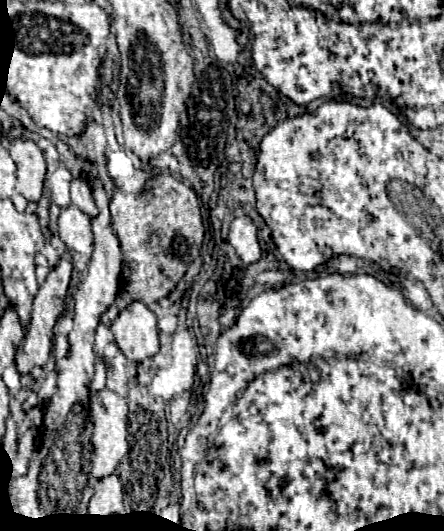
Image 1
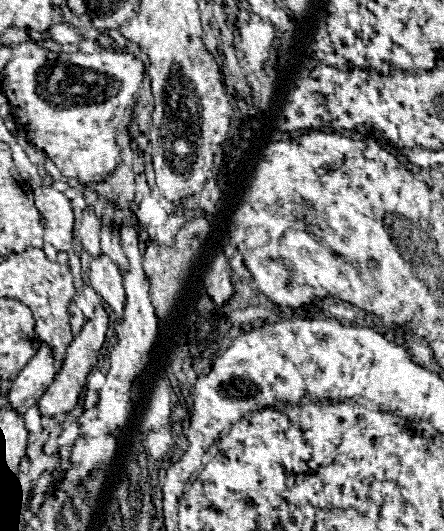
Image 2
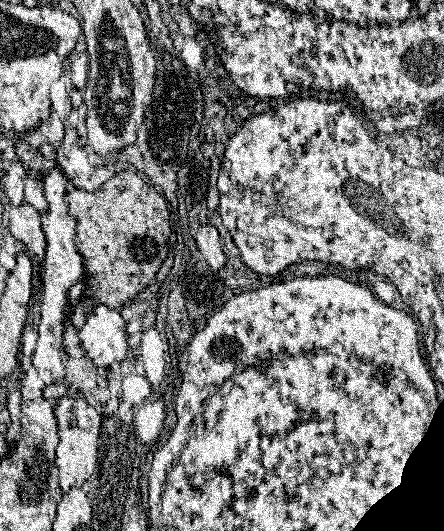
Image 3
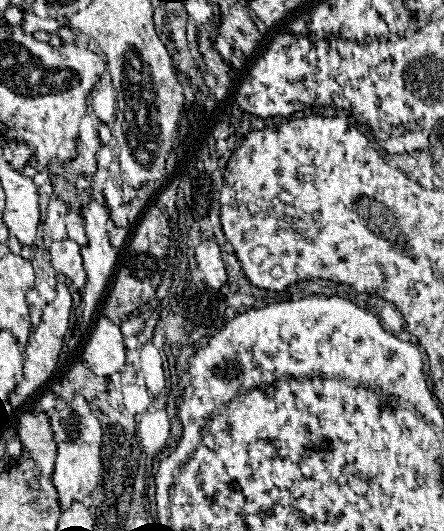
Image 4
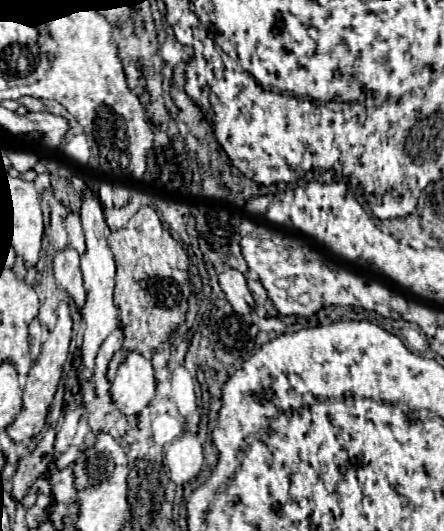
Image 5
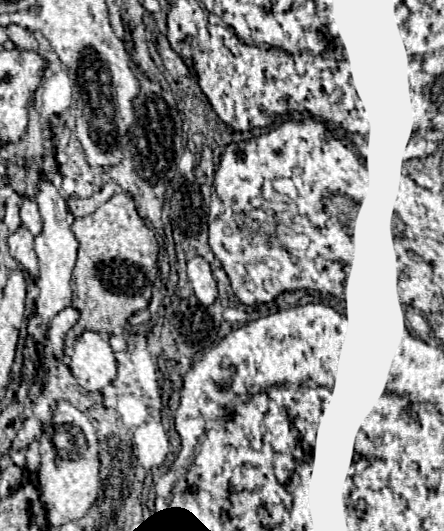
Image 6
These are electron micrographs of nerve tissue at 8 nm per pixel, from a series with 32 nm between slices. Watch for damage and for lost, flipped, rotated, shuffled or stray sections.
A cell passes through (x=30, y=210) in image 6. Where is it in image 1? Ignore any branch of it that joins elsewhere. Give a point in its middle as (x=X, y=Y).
(x=81, y=193)

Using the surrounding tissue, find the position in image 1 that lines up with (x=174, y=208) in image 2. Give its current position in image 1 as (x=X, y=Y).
(x=140, y=161)

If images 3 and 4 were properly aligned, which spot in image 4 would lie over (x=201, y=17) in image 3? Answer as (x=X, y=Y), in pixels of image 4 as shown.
(x=234, y=59)

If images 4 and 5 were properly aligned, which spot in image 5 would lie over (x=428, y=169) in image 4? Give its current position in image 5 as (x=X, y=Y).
(x=419, y=231)

